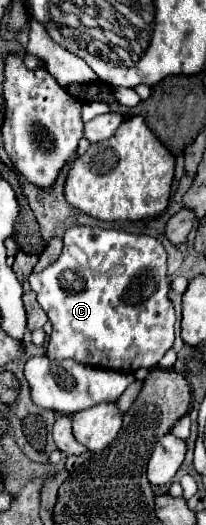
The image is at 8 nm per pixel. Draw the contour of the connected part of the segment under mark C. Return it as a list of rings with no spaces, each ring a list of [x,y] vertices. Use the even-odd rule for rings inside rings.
[[[72,226],[66,230],[64,234],[64,250],[62,256],[58,258],[56,264],[48,266],[44,272],[40,274],[30,274],[30,288],[36,292],[38,296],[38,304],[42,306],[42,310],[48,314],[50,322],[52,322],[52,334],[48,338],[48,348],[46,348],[46,356],[50,360],[74,360],[74,362],[82,362],[86,366],[96,366],[96,368],[104,368],[104,370],[116,370],[116,372],[128,372],[134,374],[136,370],[144,368],[156,368],[158,362],[162,360],[162,356],[172,348],[174,342],[174,306],[168,298],[168,290],[170,290],[170,280],[166,276],[166,250],[164,246],[152,238],[152,236],[142,236],[142,234],[128,234],[128,232],[120,232],[120,230],[104,230],[104,228],[88,228],[88,226]]]

